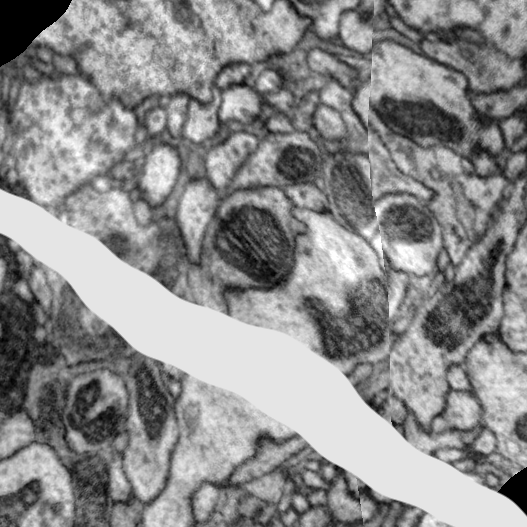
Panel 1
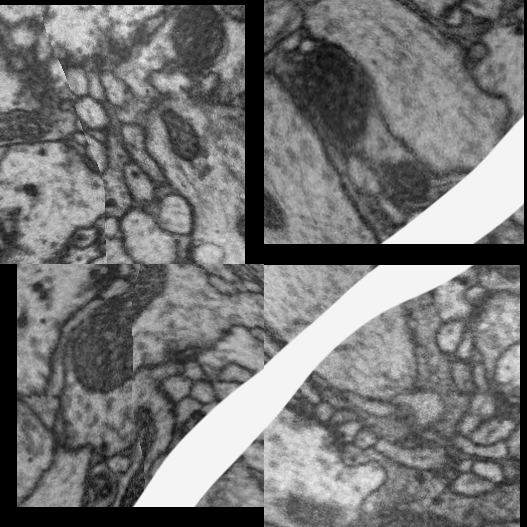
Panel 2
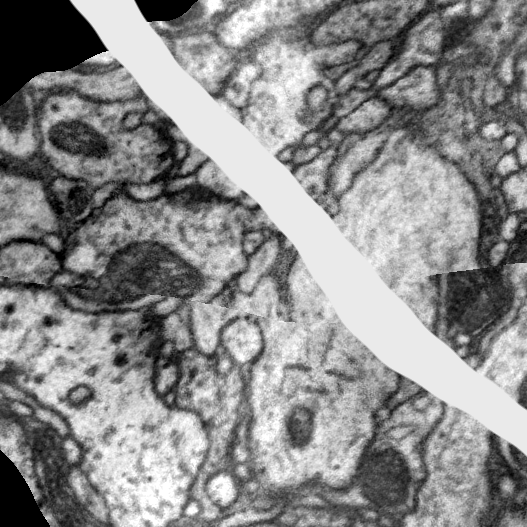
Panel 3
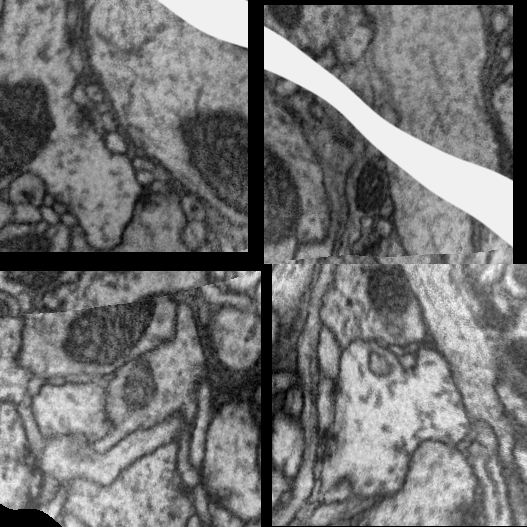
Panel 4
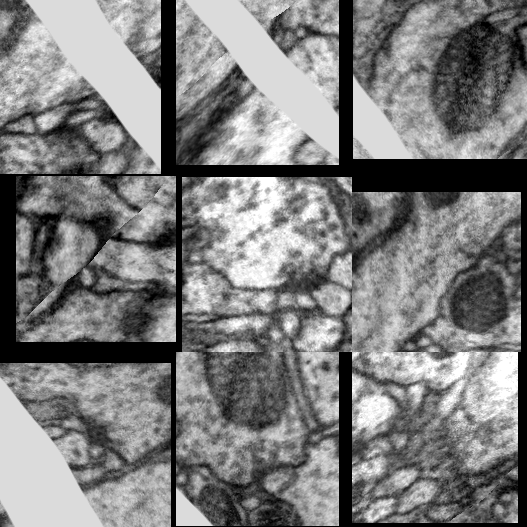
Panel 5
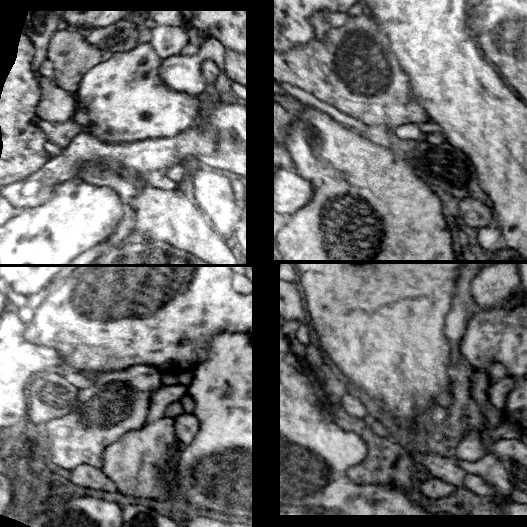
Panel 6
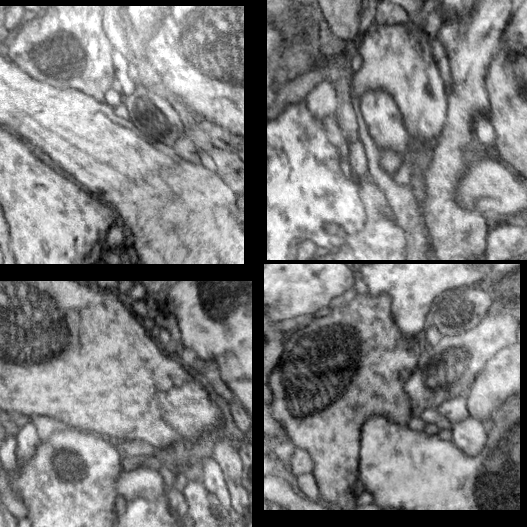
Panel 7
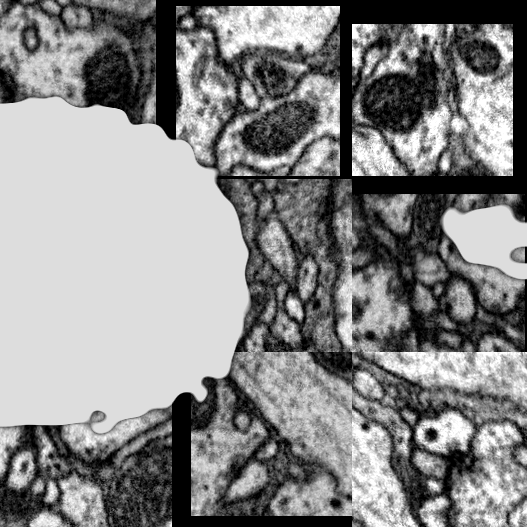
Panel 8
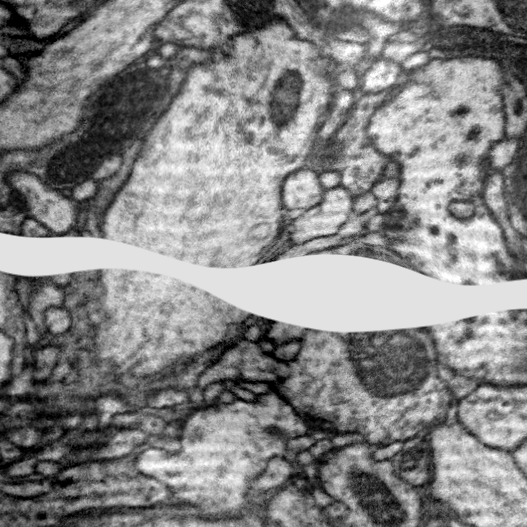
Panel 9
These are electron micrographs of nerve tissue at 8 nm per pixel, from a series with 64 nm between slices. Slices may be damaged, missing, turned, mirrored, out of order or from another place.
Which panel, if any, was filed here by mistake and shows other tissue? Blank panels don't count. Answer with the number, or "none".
1

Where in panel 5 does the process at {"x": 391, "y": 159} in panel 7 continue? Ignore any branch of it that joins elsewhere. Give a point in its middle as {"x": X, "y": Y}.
{"x": 289, "y": 324}

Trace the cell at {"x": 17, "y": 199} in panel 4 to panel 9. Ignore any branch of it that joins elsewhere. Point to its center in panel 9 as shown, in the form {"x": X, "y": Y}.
{"x": 278, "y": 471}

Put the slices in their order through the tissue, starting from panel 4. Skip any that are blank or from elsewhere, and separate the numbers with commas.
4, 7, 5, 6, 8, 2, 9, 3

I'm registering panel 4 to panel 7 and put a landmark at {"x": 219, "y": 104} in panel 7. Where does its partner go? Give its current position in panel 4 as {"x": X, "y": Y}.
{"x": 303, "y": 157}

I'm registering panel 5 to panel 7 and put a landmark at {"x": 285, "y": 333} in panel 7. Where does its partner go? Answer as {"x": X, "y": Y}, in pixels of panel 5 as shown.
{"x": 285, "y": 353}

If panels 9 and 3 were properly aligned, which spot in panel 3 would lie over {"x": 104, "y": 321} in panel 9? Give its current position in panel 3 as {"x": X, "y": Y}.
{"x": 453, "y": 149}

